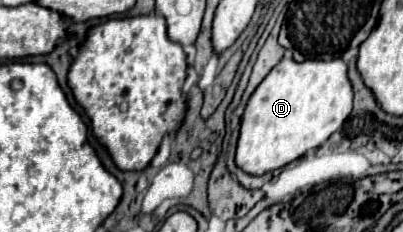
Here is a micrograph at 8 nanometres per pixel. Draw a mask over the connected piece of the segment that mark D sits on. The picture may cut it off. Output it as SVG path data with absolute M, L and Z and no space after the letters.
M281 59L249 97L249 103L241 117L235 165L239 165L249 175L263 175L267 171L281 169L287 163L305 155L307 151L321 147L323 141L327 141L345 123L345 119L351 113L351 107L353 91L347 79L347 65L341 59L333 61L311 59L303 63L297 63L293 59Z

